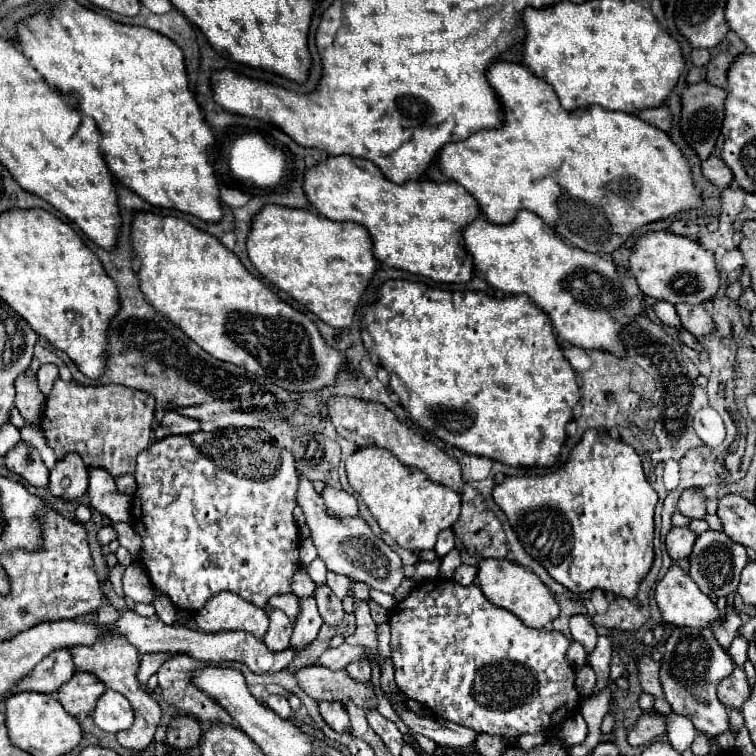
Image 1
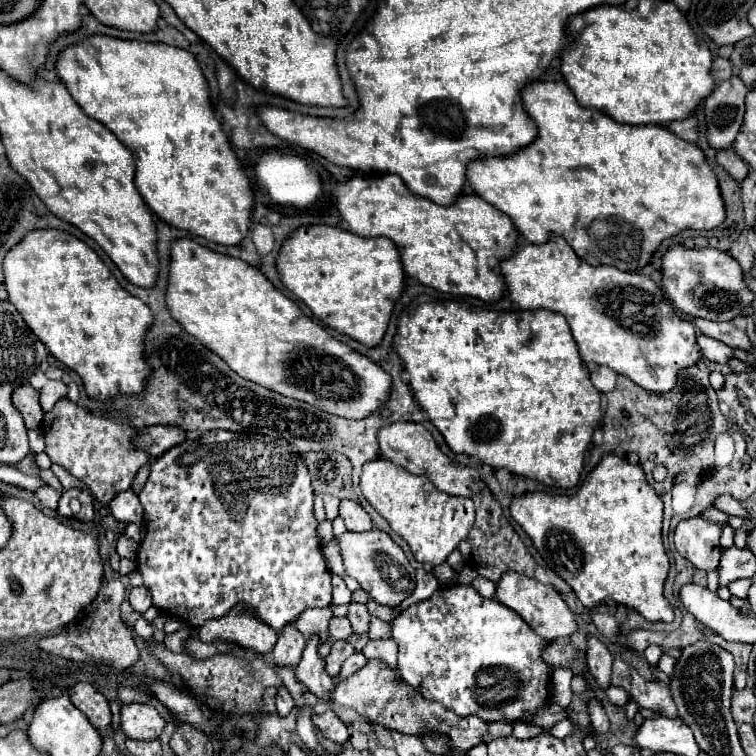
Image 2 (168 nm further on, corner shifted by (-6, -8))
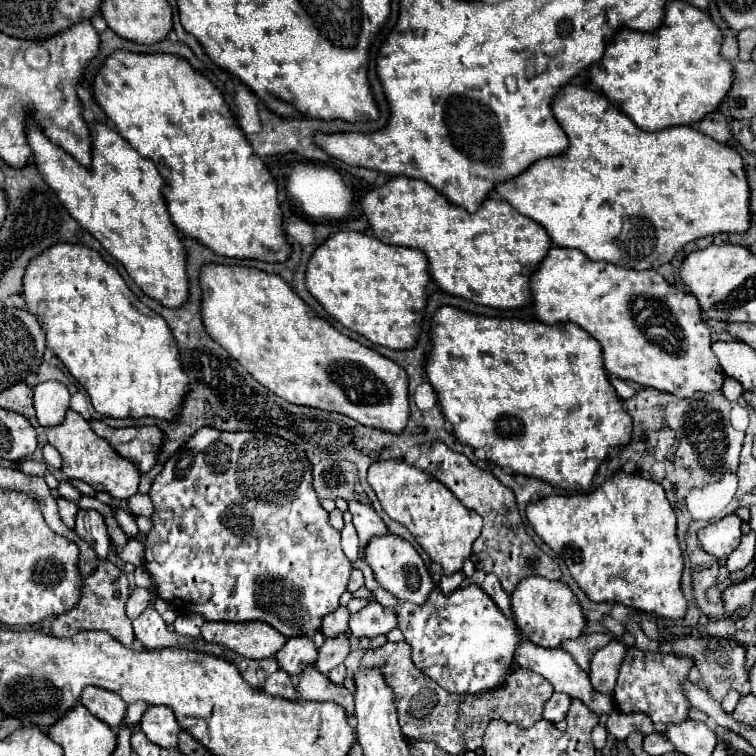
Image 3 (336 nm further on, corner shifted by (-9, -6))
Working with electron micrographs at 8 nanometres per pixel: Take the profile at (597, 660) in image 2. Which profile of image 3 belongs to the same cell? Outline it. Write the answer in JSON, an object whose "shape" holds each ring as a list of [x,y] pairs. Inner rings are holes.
{"shape":[[[614,639],[594,653],[590,661],[590,683],[598,693],[604,693],[608,697],[614,695],[618,667],[622,665],[622,659],[626,657],[628,649],[630,649],[628,645]]]}

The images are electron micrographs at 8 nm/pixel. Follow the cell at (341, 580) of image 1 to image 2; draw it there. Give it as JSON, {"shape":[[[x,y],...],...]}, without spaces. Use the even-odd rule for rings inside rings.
{"shape":[[[349,603],[349,613],[347,619],[351,621],[353,633],[367,633],[369,631],[369,611],[363,603]]]}

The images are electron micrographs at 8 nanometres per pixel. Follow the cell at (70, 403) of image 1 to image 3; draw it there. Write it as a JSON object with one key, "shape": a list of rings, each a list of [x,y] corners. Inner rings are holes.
{"shape":[[[68,409],[64,415],[64,421],[60,425],[46,427],[44,431],[46,431],[48,443],[54,449],[58,449],[58,453],[62,455],[62,473],[68,479],[80,479],[80,481],[88,483],[94,491],[106,491],[114,499],[128,499],[130,495],[134,495],[138,491],[138,481],[140,481],[138,467],[132,461],[120,457],[106,443],[106,439],[98,437],[92,431],[90,421],[86,421],[80,413]]]}

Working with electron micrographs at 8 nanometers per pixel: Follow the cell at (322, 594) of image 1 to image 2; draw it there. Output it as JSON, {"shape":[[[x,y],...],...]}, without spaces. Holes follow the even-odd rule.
{"shape":[[[333,617],[329,629],[331,629],[331,637],[333,639],[347,639],[351,635],[351,625],[349,625],[347,617],[341,617],[341,619]]]}

